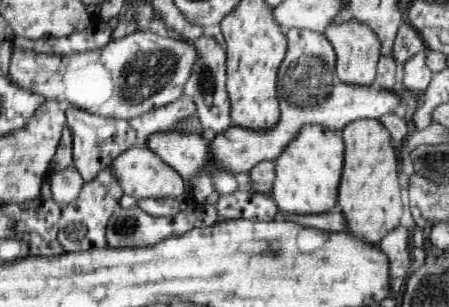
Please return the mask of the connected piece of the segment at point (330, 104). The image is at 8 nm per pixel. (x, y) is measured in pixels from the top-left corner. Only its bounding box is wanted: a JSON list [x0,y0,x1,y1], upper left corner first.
[211,28,404,175]

